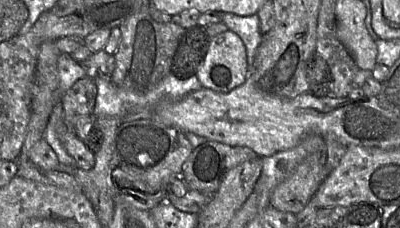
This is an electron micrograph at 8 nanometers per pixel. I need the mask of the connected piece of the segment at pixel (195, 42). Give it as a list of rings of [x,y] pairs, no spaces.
[[[202,27],[187,29],[175,53],[172,73],[179,78],[196,75],[208,50],[210,39]]]

